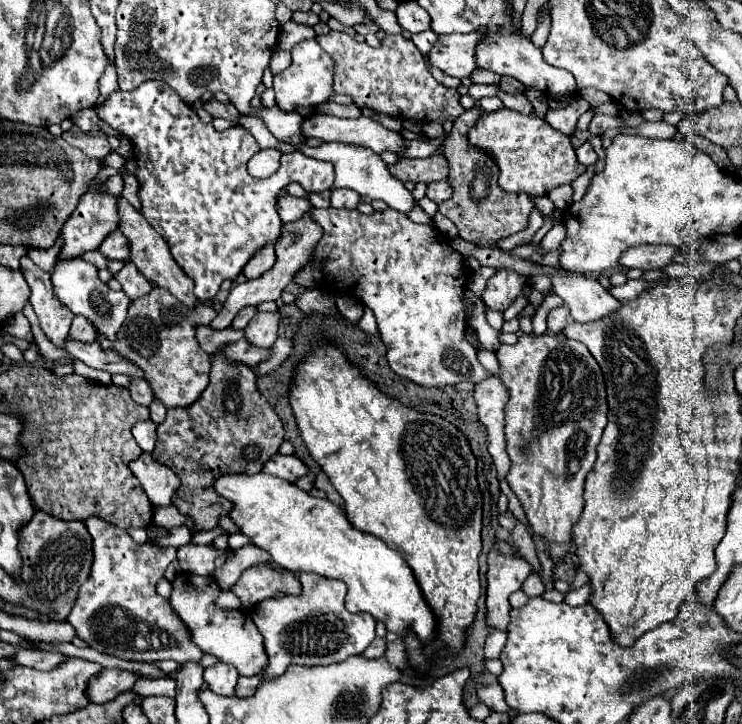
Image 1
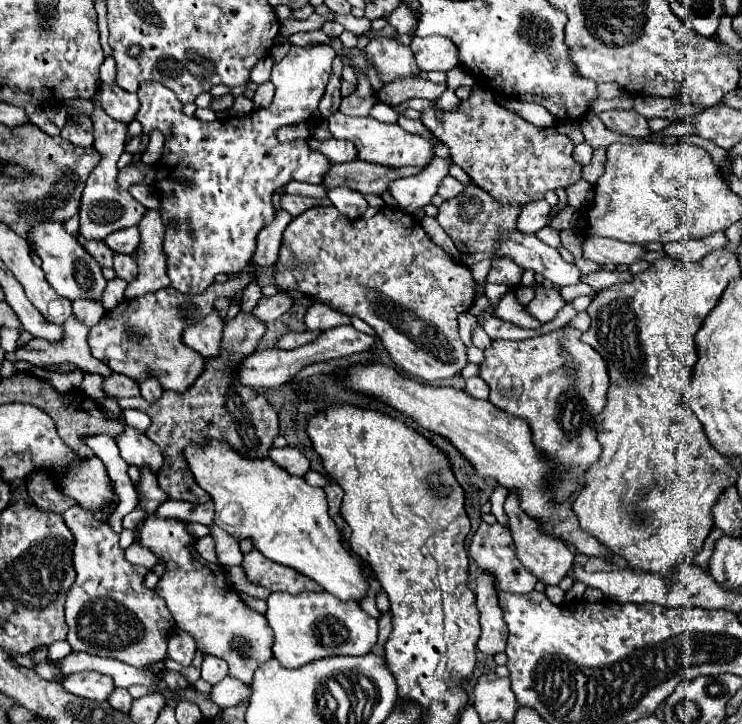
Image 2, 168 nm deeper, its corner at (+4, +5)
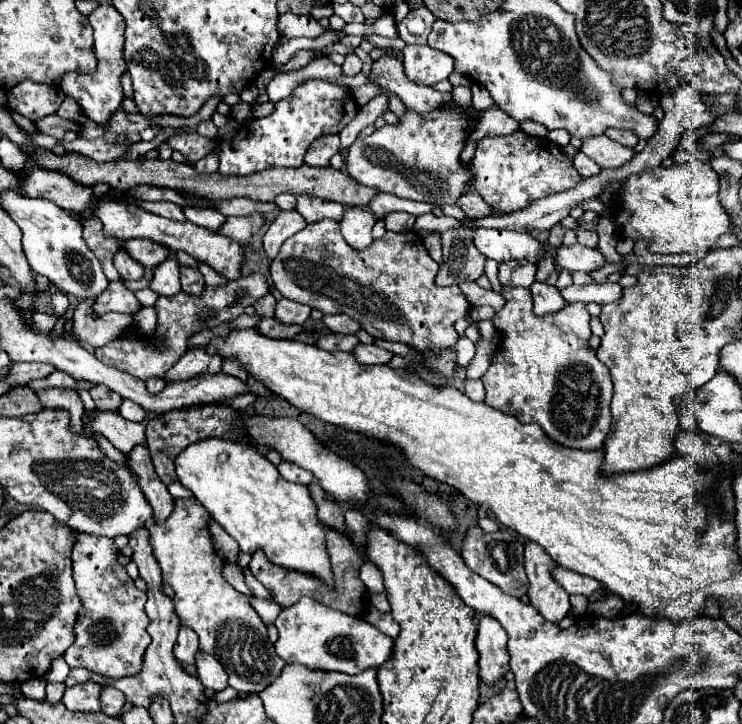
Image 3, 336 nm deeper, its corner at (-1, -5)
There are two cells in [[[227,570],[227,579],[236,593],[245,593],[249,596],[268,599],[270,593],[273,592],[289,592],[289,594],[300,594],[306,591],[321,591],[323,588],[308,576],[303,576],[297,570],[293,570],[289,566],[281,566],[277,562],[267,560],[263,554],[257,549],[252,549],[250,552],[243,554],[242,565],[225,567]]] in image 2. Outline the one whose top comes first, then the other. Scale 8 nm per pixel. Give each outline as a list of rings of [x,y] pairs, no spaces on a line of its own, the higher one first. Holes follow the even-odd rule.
[[[257,549],[243,554],[241,566],[249,583],[267,588],[270,593],[289,592],[296,595],[306,591],[323,590],[320,584],[297,570],[267,560]]]
[[[241,565],[229,566],[225,567],[225,569],[227,570],[229,584],[236,590],[236,593],[245,593],[249,596],[261,598],[261,600],[266,600],[268,599],[268,596],[270,596],[270,592],[267,588],[249,583]]]

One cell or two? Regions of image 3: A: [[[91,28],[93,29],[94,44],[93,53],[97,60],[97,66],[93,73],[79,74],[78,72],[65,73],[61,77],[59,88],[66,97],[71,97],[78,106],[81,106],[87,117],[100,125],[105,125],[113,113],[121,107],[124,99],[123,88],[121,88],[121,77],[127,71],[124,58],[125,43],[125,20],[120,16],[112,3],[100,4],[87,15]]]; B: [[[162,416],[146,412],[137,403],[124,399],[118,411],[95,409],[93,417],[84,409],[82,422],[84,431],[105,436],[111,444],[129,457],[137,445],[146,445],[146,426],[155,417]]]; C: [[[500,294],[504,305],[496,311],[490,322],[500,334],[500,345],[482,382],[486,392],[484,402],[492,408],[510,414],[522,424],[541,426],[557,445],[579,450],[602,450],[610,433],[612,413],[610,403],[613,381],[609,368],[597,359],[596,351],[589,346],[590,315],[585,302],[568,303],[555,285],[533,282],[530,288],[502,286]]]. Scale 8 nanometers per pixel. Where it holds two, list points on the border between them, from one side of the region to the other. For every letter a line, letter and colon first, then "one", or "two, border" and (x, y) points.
A: one
B: two, border (118, 410), (126, 419), (132, 421), (140, 421), (148, 412)
C: two, border (530, 288), (532, 311), (539, 315), (556, 312), (568, 303)

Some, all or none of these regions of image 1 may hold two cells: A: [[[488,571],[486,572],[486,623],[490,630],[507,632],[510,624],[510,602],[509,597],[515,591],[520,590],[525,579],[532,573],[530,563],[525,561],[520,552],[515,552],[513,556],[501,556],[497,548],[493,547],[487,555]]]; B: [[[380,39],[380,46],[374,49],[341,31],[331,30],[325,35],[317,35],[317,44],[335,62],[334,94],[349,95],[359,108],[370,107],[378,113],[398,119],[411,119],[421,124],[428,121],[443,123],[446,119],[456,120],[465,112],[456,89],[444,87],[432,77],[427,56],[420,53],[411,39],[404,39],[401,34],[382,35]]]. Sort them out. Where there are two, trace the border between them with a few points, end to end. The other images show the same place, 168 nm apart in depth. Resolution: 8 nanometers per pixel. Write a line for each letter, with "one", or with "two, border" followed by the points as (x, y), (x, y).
A: one
B: one

